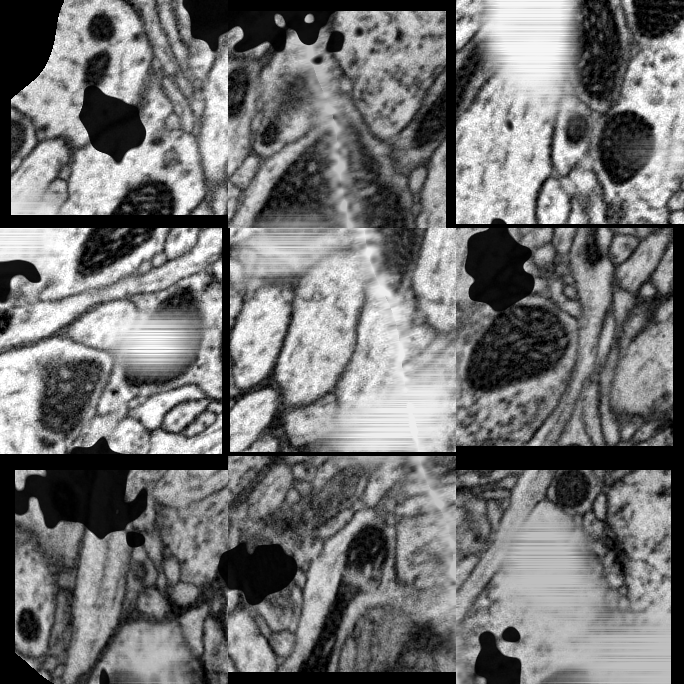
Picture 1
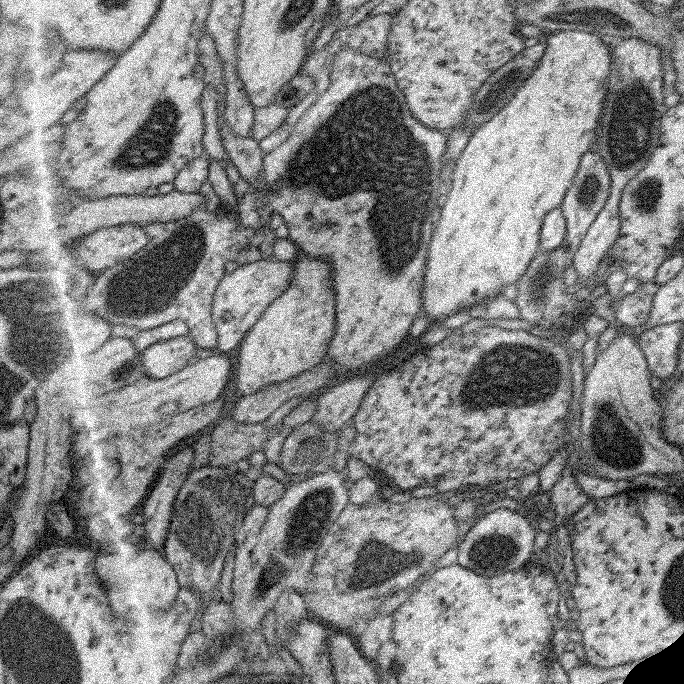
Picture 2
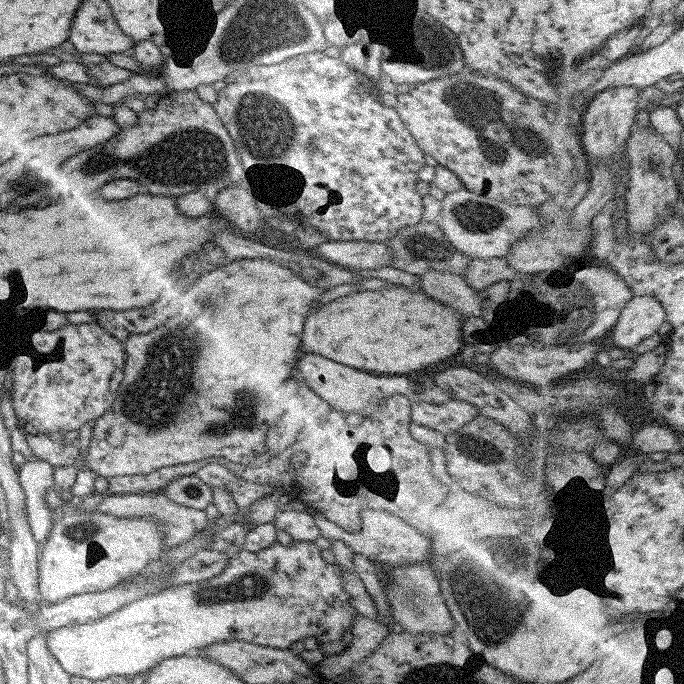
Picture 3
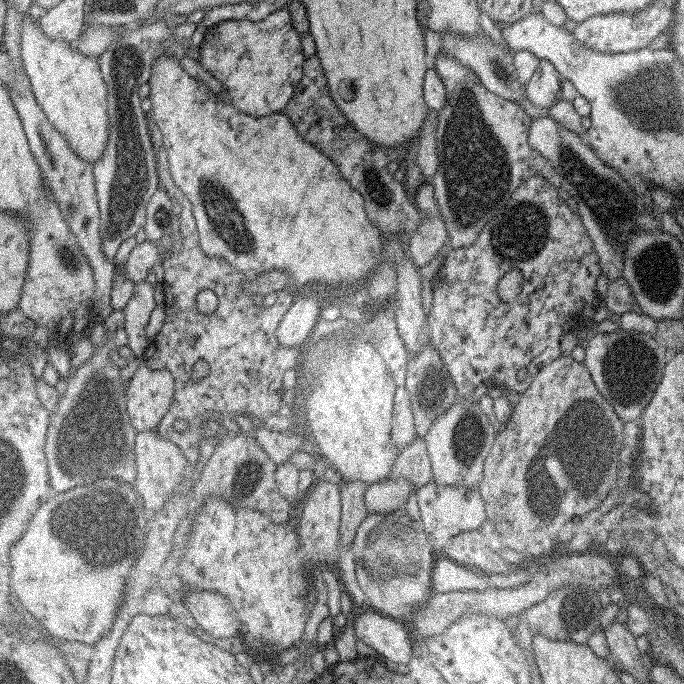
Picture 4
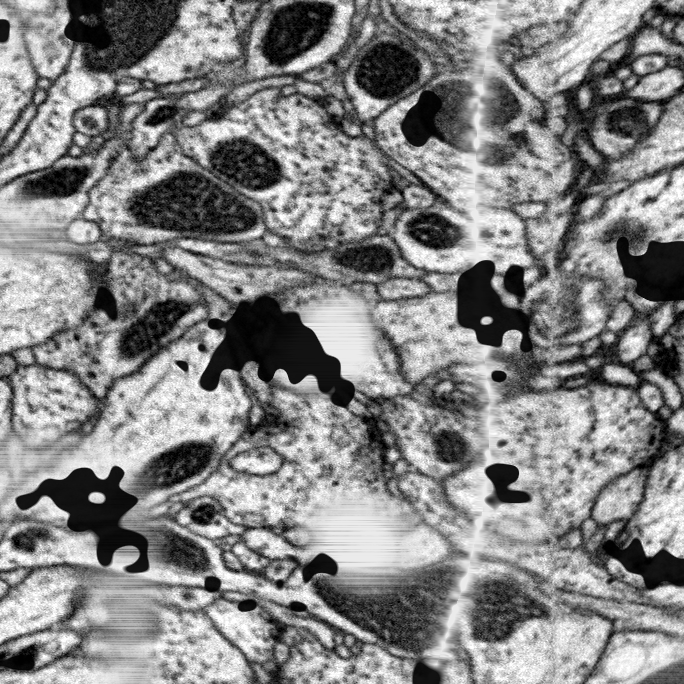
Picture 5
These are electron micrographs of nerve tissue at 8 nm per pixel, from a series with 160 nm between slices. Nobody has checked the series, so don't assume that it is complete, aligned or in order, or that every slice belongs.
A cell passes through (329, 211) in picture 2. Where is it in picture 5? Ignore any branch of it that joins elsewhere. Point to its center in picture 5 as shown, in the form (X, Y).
(161, 431)

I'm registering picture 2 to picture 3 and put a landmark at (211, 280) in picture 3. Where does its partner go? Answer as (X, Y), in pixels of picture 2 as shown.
(427, 240)

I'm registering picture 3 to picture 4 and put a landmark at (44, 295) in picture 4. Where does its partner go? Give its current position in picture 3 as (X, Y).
(258, 619)

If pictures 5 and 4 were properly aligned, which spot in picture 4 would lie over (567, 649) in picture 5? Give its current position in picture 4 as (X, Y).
(51, 595)

